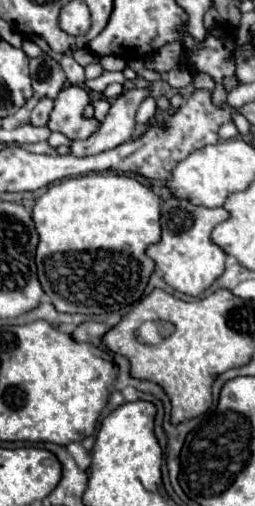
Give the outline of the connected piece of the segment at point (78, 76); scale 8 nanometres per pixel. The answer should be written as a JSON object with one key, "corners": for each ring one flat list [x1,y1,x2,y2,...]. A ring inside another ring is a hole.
{"corners":[[69,53,63,55,61,67,63,67,63,71,67,73,69,83,73,83,73,85,83,85,83,81,85,81,85,71,83,71,83,67,81,67]]}

